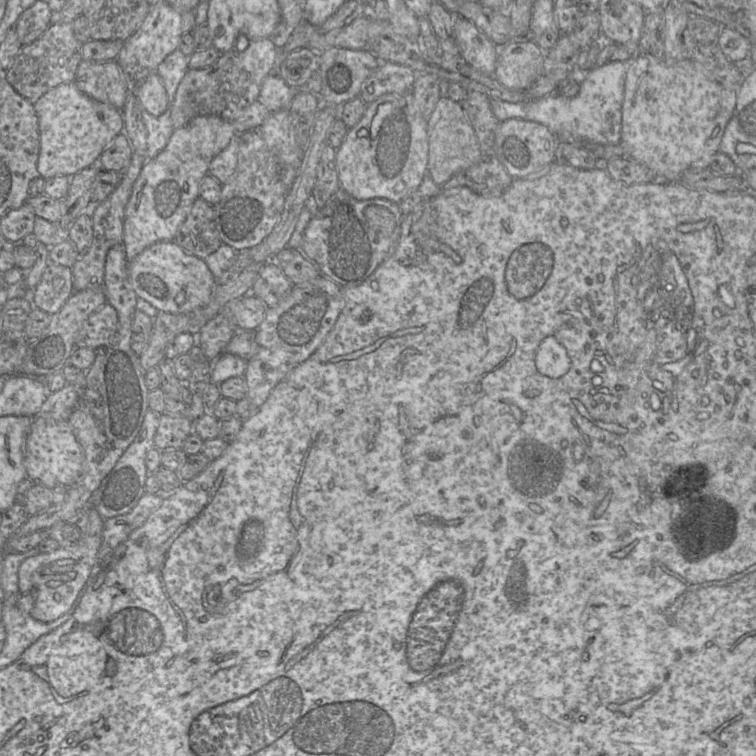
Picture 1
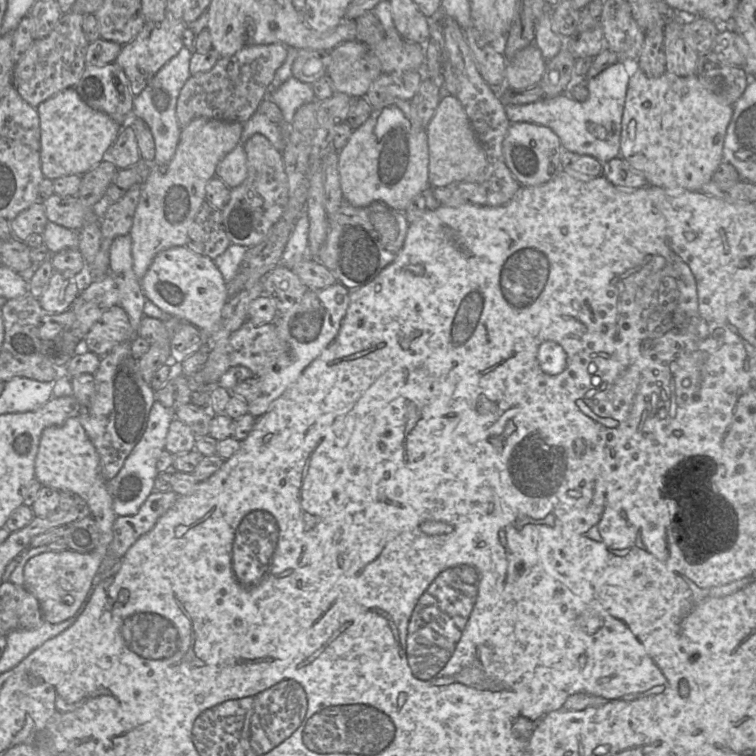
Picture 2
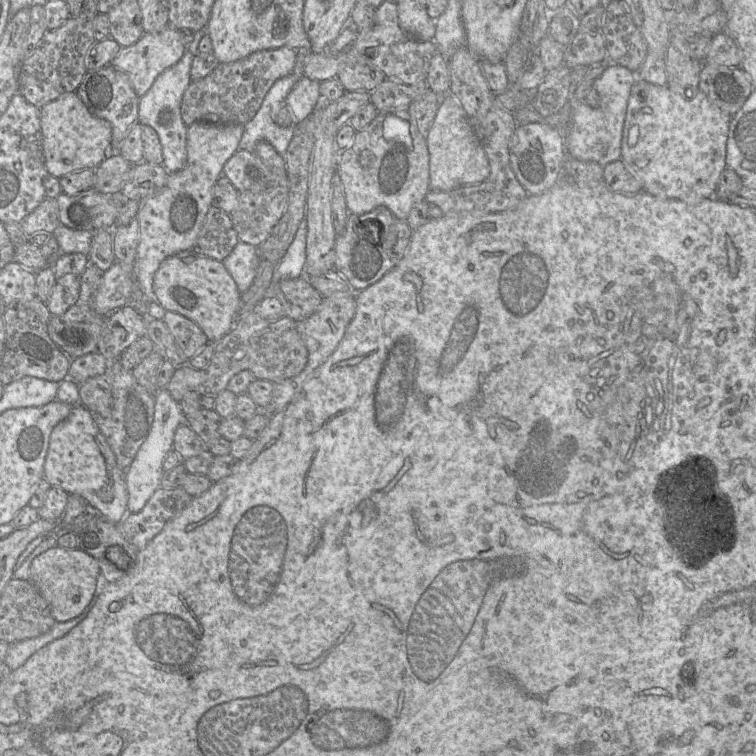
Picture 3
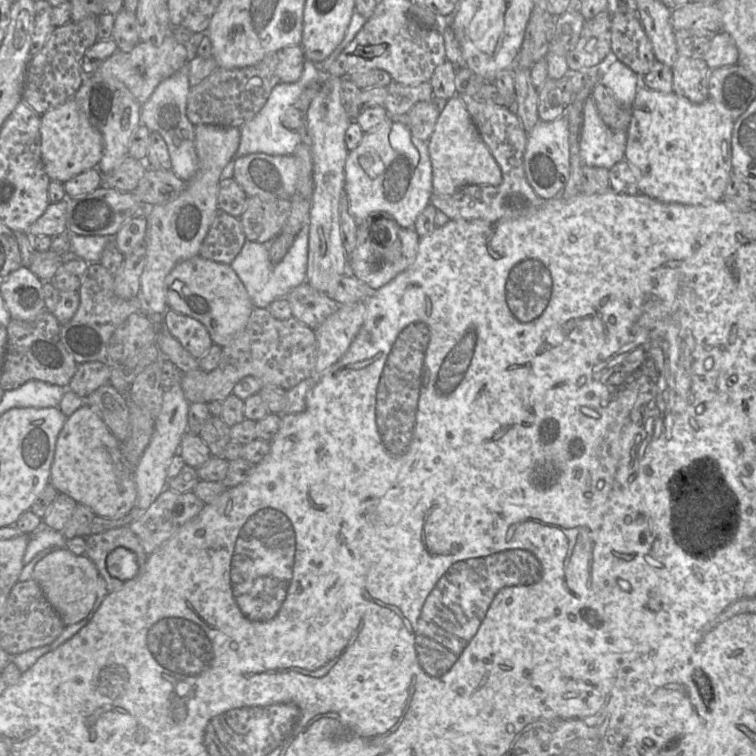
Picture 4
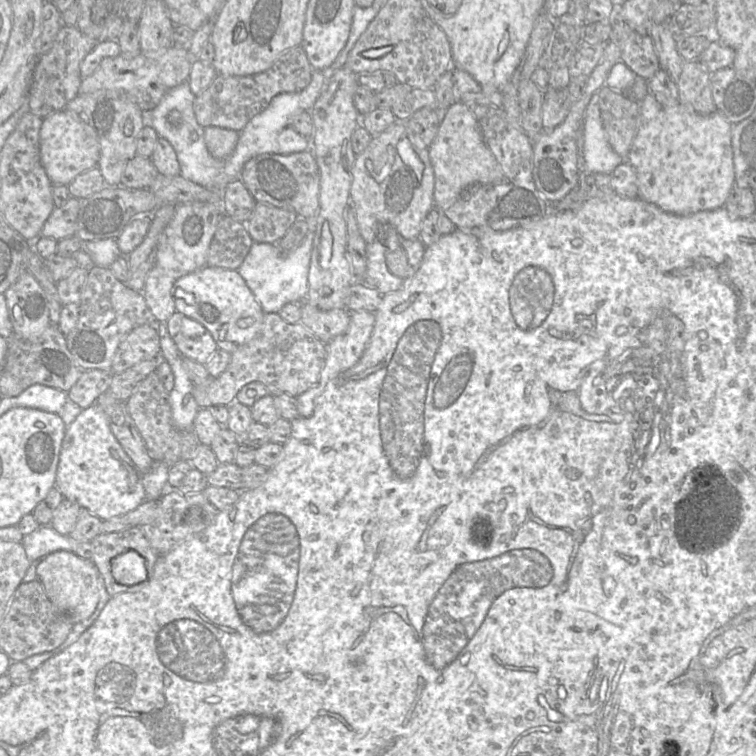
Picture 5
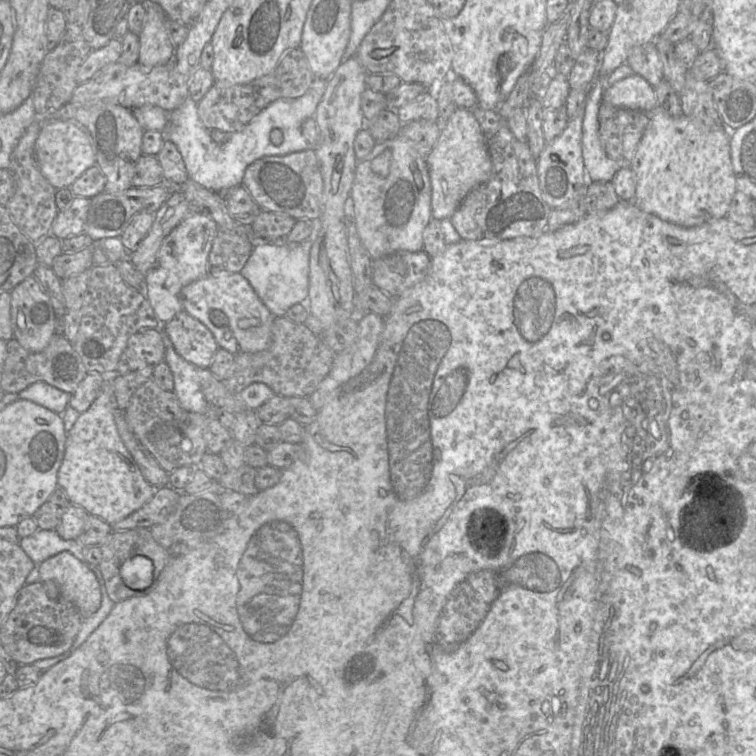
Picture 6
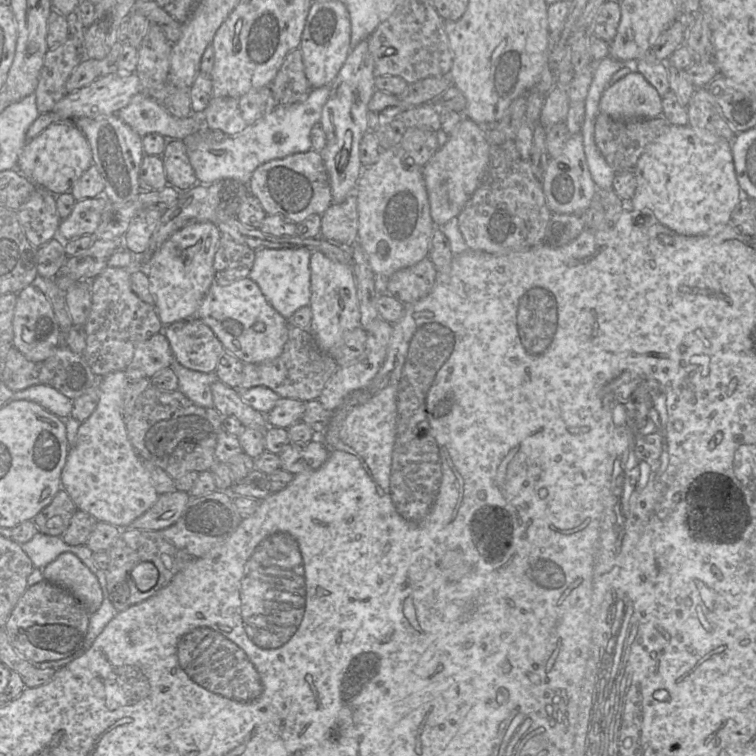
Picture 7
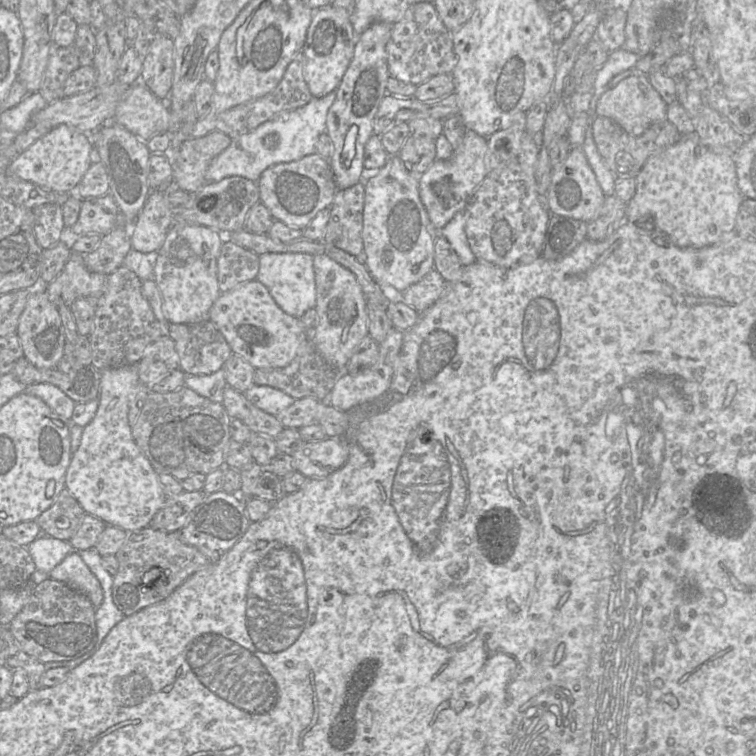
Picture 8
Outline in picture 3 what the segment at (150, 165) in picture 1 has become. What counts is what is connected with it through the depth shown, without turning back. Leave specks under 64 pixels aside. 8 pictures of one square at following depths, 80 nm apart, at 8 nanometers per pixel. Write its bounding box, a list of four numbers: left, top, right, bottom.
[135,122,243,302]

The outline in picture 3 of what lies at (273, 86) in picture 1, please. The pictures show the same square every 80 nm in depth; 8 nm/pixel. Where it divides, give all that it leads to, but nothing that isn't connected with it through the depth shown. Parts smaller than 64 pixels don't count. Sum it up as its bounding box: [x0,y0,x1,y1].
[285,77,320,125]

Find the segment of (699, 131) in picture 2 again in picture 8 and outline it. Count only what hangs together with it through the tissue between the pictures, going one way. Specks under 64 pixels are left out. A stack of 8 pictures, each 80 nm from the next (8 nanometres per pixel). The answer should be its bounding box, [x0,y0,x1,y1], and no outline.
[627,133,744,249]

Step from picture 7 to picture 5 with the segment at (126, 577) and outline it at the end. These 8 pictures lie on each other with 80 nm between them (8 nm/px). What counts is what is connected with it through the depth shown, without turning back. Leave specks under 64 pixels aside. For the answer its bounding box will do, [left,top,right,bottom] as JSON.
[90,527,159,597]

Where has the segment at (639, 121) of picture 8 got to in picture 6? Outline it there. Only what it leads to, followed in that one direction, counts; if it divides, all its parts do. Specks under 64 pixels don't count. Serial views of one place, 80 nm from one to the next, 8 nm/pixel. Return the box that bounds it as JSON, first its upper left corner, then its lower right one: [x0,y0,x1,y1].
[602,73,658,113]

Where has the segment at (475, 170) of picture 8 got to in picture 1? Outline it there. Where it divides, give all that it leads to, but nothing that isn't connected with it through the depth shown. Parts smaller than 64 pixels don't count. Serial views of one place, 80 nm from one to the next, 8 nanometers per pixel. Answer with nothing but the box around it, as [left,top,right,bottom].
[427,97,481,186]

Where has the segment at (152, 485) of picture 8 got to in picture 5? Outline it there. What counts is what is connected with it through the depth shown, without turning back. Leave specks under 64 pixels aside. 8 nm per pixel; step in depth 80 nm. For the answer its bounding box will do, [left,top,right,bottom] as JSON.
[55,403,145,520]

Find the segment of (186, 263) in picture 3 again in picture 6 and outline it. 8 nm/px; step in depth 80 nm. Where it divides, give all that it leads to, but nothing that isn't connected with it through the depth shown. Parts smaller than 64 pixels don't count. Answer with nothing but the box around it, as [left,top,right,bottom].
[179,271,275,355]

